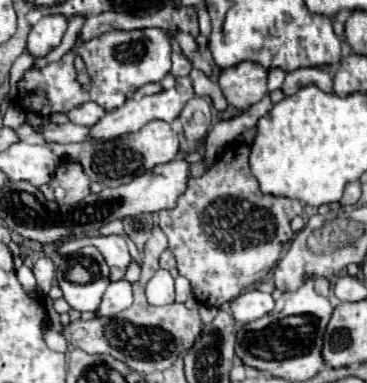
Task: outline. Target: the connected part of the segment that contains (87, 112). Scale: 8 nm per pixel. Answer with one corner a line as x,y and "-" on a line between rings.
85,102
85,104
77,106
77,108
73,108
67,116
69,116
69,120
73,124
93,126
93,124
97,124
105,116
105,110
99,104
95,104
95,102

